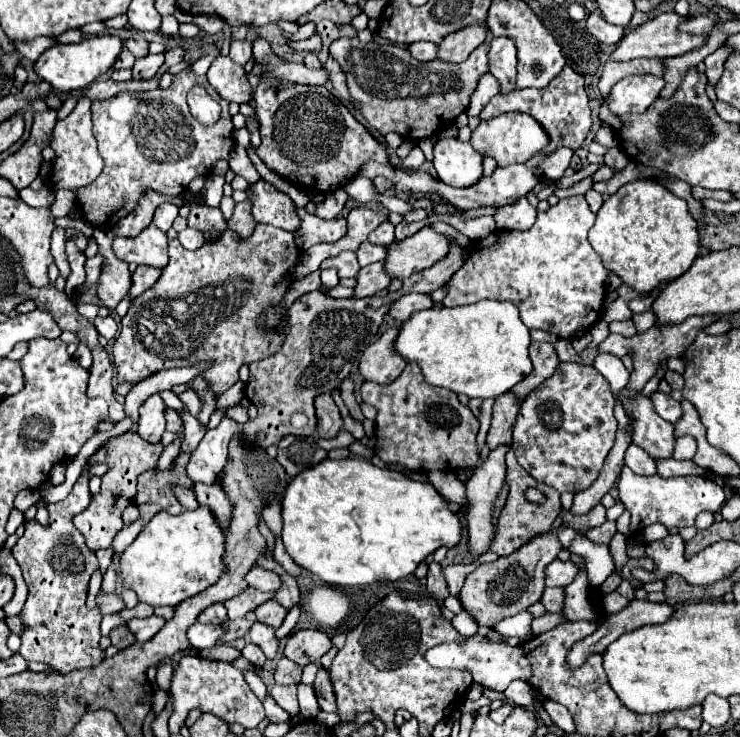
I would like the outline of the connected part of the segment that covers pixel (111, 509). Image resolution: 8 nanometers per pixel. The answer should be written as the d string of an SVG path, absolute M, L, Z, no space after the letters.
M126 431L124 435L120 435L112 441L108 441L106 445L102 445L100 451L90 459L90 463L96 463L100 459L104 459L104 463L112 463L110 471L102 477L102 491L98 495L94 495L90 507L86 511L82 511L80 515L76 515L76 519L74 519L76 529L80 529L80 533L86 537L86 545L92 551L112 547L112 541L114 541L116 533L124 527L124 523L120 519L122 509L128 507L128 503L134 503L138 475L156 467L162 449L164 447L160 443L152 445L152 443L140 439L140 435L134 435L134 431Z

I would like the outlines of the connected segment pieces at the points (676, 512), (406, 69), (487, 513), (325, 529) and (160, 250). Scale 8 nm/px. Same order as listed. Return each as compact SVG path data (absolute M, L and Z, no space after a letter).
M624 467L620 473L620 501L632 515L630 533L638 533L652 523L662 523L666 527L684 527L688 523L694 523L696 515L702 511L718 511L724 503L724 489L708 477L640 477Z
M338 39L330 45L330 55L340 63L346 73L346 83L354 107L366 117L366 121L382 135L396 131L406 141L418 141L454 125L456 117L464 113L470 105L470 95L474 93L478 79L488 73L488 43L476 47L464 63L444 63L444 61L418 61L408 57L406 47L402 45L378 45L362 43L358 39Z
M500 445L500 447L492 449L488 453L486 461L482 461L482 465L466 481L466 491L468 491L466 519L468 519L468 533L470 533L470 551L476 557L484 555L492 543L492 503L496 501L496 491L500 491L500 483L504 483L504 477L506 477L504 457L506 457L508 449L510 449L510 445Z
M326 459L296 475L282 501L282 541L290 557L310 573L318 575L328 585L370 585L378 581L398 581L412 575L416 567L446 545L448 549L460 543L462 523L448 509L446 499L432 483L414 481L394 469L380 469L364 459Z
M150 225L136 237L116 237L112 251L126 263L164 267L168 263L168 237L156 225Z

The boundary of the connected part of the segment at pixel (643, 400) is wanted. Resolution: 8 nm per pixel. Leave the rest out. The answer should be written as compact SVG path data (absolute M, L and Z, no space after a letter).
M626 391L620 393L622 405L626 411L632 411L632 417L636 419L632 441L656 461L670 459L674 453L674 443L676 443L674 425L660 419L660 415L654 411L650 397L644 397L640 393L636 399L628 399L624 395Z

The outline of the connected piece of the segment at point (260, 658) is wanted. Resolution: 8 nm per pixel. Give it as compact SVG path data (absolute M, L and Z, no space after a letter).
M246 643L246 647L242 649L242 655L252 663L252 665L256 665L256 667L264 667L264 663L266 663L266 657L264 657L264 653L260 651L260 647L258 645L254 645L254 643Z

